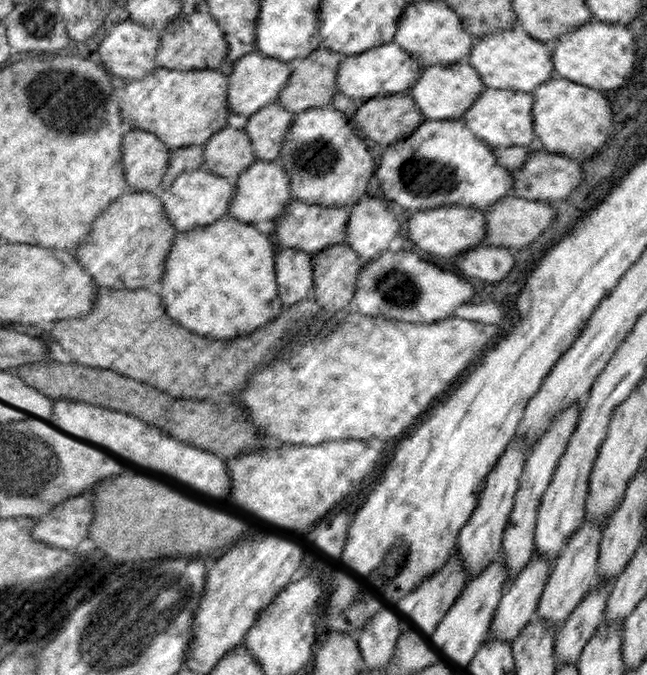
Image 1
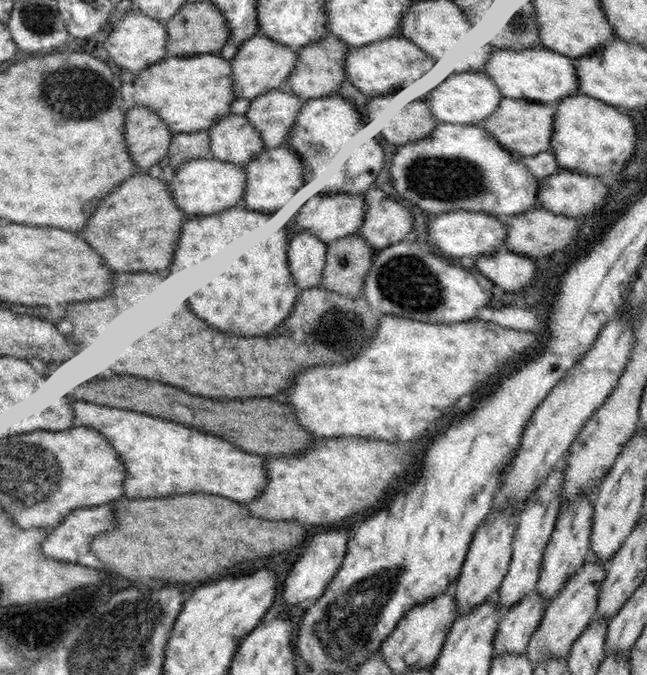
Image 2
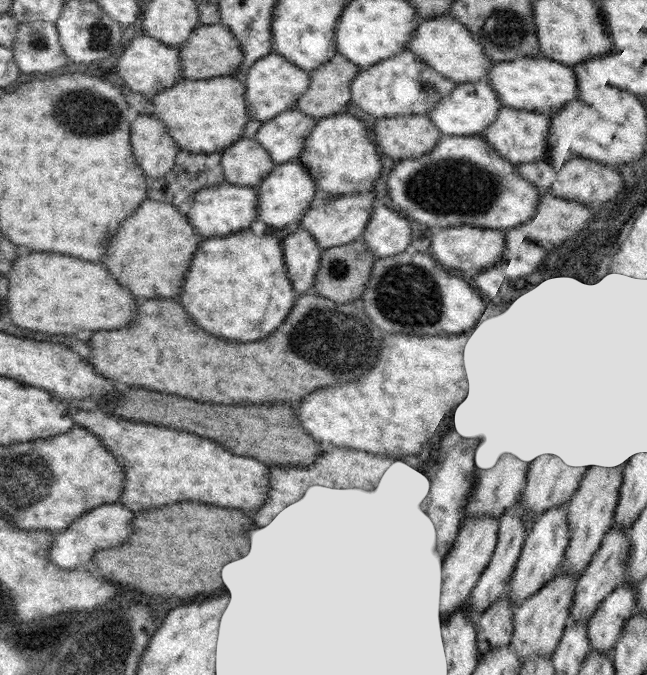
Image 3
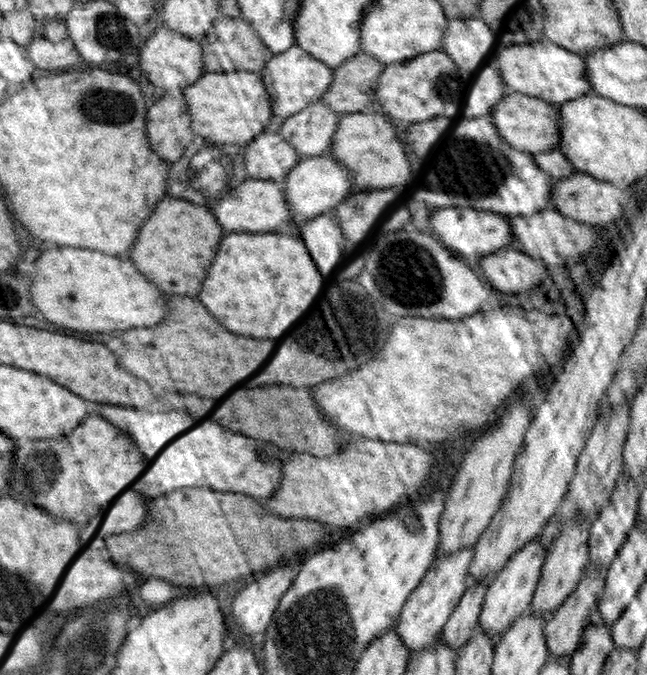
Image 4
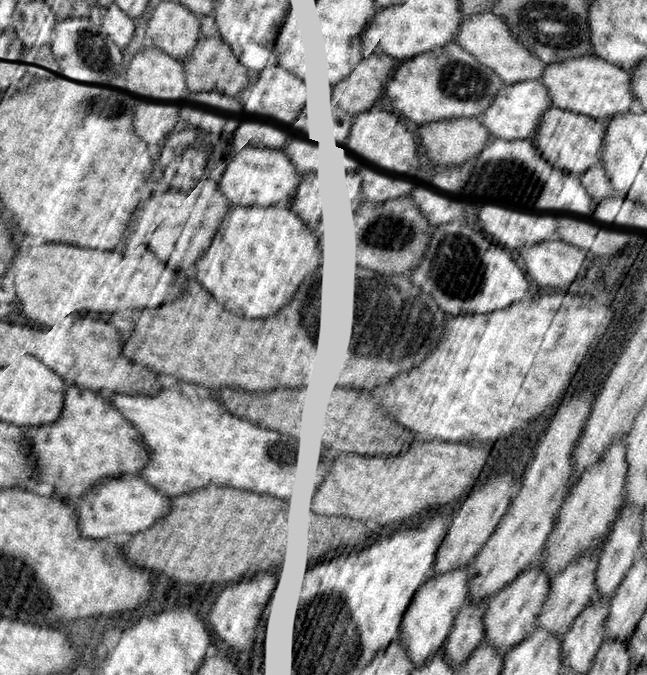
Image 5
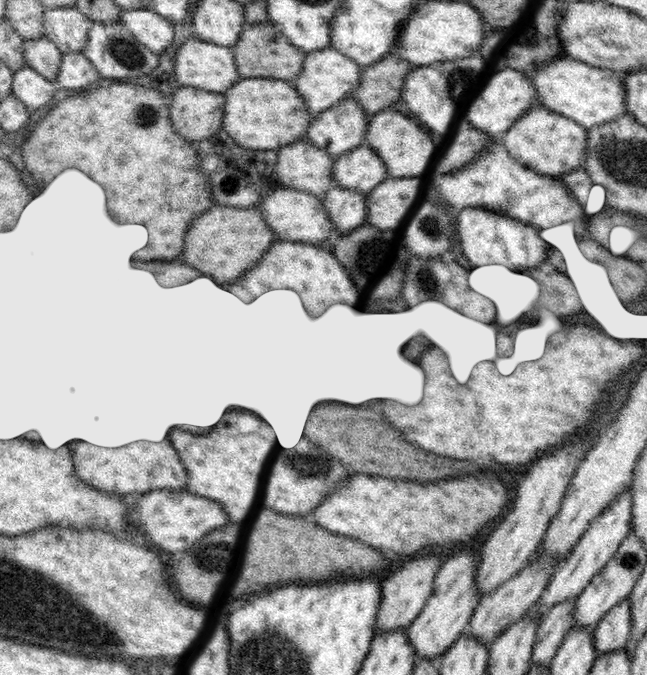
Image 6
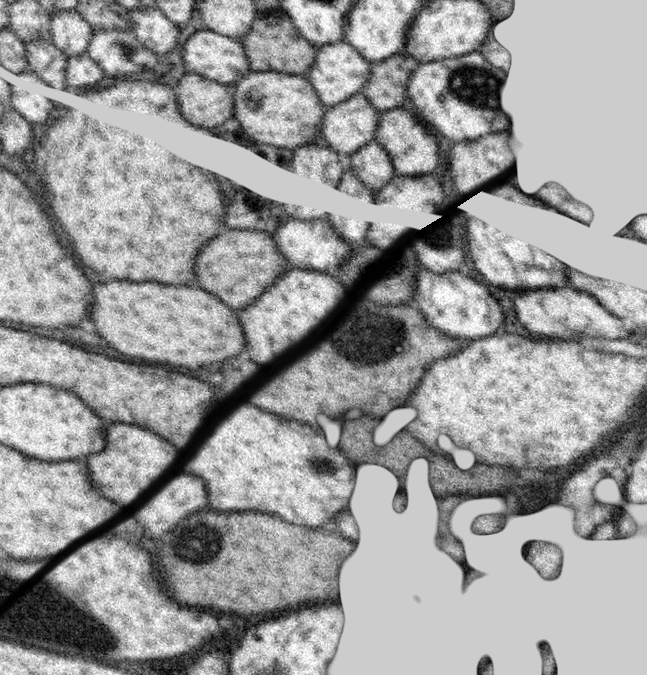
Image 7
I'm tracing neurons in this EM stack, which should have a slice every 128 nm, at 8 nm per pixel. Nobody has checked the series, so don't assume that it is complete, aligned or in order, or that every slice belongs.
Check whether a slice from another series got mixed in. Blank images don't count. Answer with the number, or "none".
none

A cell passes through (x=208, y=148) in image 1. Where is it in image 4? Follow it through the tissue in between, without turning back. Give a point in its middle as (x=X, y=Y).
(x=270, y=158)

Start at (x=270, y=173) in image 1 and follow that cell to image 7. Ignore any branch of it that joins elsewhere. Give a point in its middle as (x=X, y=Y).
(x=372, y=164)

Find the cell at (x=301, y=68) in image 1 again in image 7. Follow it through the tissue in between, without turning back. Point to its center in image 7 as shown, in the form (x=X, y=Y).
(x=389, y=86)

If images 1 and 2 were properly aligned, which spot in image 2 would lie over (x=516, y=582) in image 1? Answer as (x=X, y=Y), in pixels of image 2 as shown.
(x=536, y=584)

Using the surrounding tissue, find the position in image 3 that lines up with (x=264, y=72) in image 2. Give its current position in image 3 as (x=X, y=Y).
(x=267, y=94)

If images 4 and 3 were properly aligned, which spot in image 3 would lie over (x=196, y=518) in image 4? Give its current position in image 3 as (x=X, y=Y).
(x=197, y=536)

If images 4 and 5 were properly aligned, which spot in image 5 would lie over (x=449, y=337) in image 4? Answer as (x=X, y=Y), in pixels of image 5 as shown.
(x=483, y=327)

